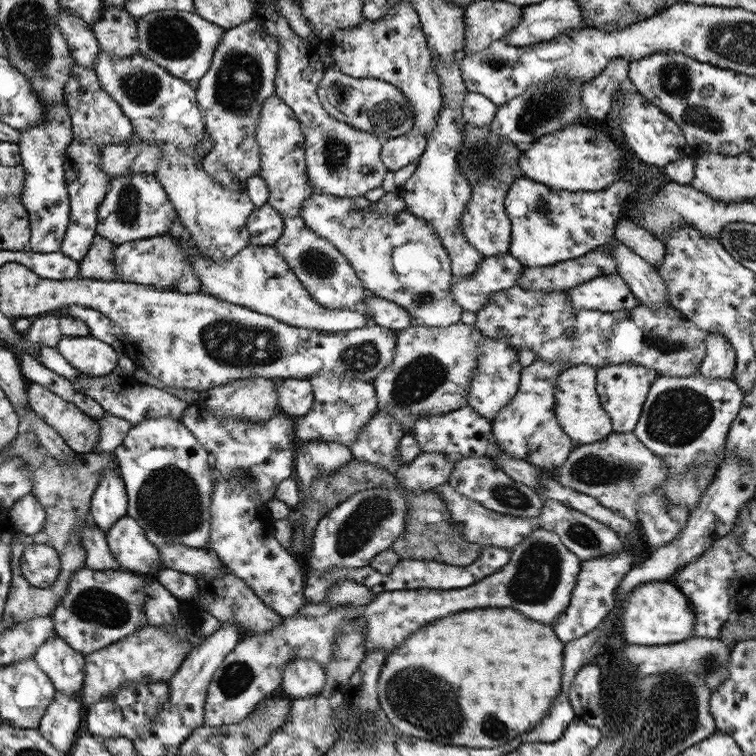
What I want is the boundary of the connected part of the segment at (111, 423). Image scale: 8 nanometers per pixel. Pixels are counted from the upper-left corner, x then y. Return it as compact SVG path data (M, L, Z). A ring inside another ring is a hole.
M104 413L96 419L99 426L97 445L93 448L94 453L112 453L115 448L122 444L132 424L120 417Z

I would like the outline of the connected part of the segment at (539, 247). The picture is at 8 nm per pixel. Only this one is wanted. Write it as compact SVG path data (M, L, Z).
M519 176L509 186L505 198L506 214L511 220L509 253L525 267L549 267L607 246L615 236L614 228L621 220L628 199L639 188L638 180L620 180L596 192L570 192L552 190Z

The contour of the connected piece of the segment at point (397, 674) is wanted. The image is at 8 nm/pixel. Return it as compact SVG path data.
M510 608L450 614L420 628L387 656L377 680L379 705L401 735L446 746L499 747L534 729L548 714L562 688L562 646L551 626L538 624Z

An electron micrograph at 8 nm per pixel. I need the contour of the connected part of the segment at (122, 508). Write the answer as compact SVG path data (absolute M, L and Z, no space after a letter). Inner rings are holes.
M106 469L99 478L93 498L90 501L90 514L96 521L98 527L106 532L110 527L114 526L118 520L127 516L129 510L128 490L124 490L123 478L118 476L118 469Z

